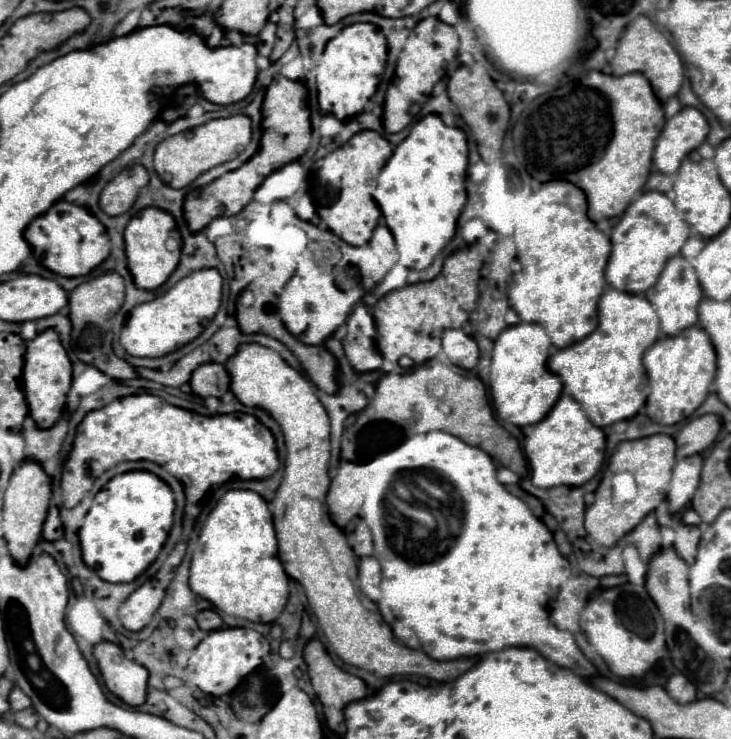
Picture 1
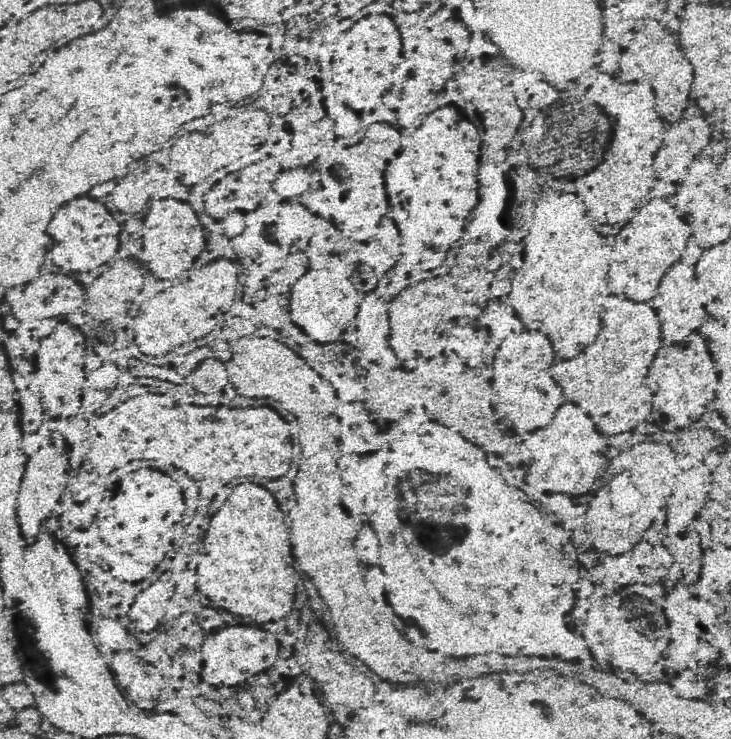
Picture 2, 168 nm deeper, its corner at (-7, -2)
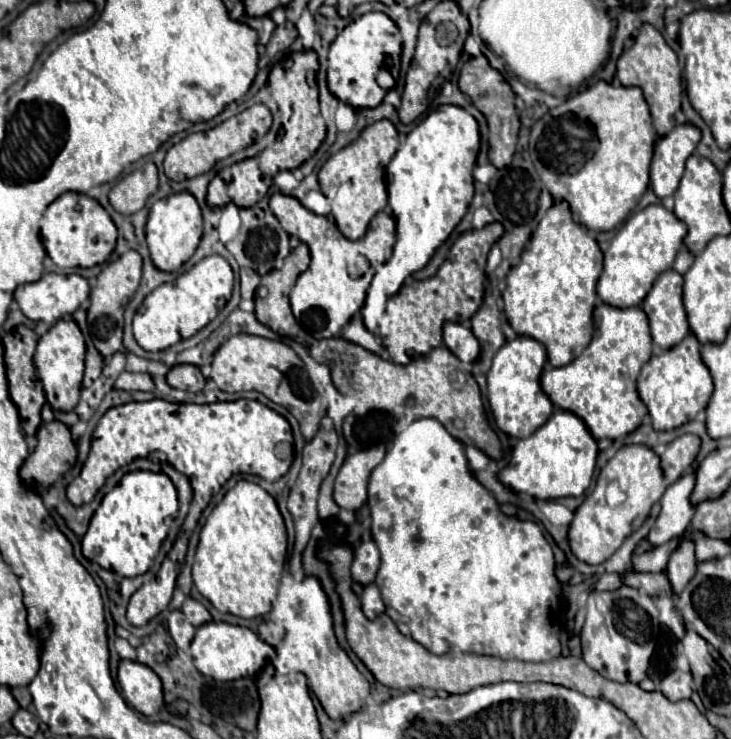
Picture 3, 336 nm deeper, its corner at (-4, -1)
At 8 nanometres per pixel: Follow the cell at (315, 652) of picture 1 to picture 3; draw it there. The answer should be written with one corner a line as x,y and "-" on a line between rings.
307,577
301,583
301,601
295,605
295,613
285,623
285,639
281,643
281,655
291,671
301,671
323,709
331,719
343,719
363,707
369,695
369,681
357,671
347,653
339,647
333,633
333,619
329,601
315,577

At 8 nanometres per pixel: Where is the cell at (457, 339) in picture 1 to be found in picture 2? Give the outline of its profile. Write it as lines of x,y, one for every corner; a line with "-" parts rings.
458,324
450,334
450,348
462,358
462,362
476,370
484,364
484,348
478,342
478,334
474,332
472,324

